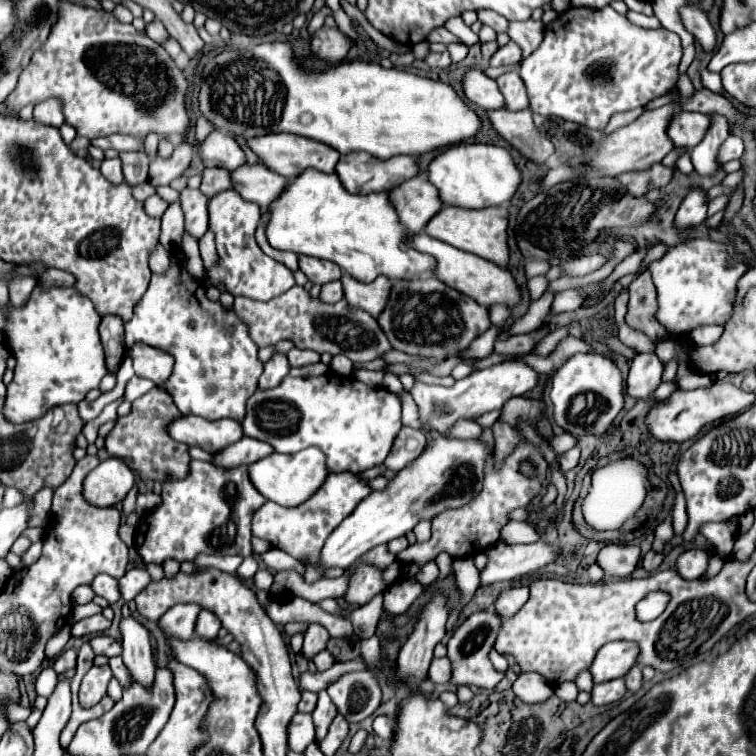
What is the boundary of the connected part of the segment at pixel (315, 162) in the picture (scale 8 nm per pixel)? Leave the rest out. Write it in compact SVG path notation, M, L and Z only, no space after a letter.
M271 133L271 135L263 135L263 137L255 137L247 141L247 147L259 157L259 161L273 169L275 173L293 179L299 173L303 173L307 167L315 167L323 173L333 173L337 161L339 161L339 153L333 151L333 147L325 145L325 143L317 143L313 139L307 137L299 137L299 135L289 135L289 133Z

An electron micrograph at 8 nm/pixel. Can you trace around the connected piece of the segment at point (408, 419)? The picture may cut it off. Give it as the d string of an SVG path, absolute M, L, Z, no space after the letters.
M397 393L397 397L401 399L403 405L402 424L404 426L415 427L415 423L417 423L417 405L415 405L413 397L409 393Z

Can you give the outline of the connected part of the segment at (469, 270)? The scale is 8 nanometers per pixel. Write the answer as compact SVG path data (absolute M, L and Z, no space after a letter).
M409 233L403 249L413 249L413 251L427 253L427 255L435 257L435 261L437 261L435 277L439 281L443 281L445 285L465 293L467 297L473 297L477 303L481 303L485 307L491 307L495 303L505 303L505 305L513 307L515 303L519 303L521 293L513 281L513 275L507 269L503 269L503 267L499 267L487 259L481 259L477 255L469 255L467 251L459 251L459 249L455 249L443 241L435 241L427 233Z

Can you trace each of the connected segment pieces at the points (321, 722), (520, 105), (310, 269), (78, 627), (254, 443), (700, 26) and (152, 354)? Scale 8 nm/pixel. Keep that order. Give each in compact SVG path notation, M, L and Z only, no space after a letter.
M321 691L321 693L319 693L317 707L315 707L315 711L313 711L313 723L315 723L315 735L317 735L315 741L317 741L317 743L323 741L323 737L325 737L325 733L329 731L329 725L331 725L331 721L333 721L335 715L337 715L335 705L331 703L329 695L327 695L325 691Z
M509 71L499 75L497 85L501 87L501 93L505 97L505 109L509 111L521 111L525 107L529 107L529 97L527 97L527 89L519 77L517 71Z
M299 257L299 269L307 275L313 285L325 285L329 281L337 281L341 277L341 269L333 265L333 261L321 261L317 257Z
M101 613L99 615L91 615L91 617L85 617L81 621L77 621L73 625L73 637L83 637L83 635L89 635L89 633L103 633L111 627L111 621L105 619Z
M241 437L237 443L225 447L221 453L213 453L211 463L215 467L231 469L231 467L239 467L239 465L251 465L251 461L257 461L257 459L265 457L267 453L273 453L271 445L263 445L257 439Z
M683 7L681 9L683 25L693 33L693 37L703 45L703 49L715 47L715 37L707 37L707 33L715 33L707 15L697 7Z
M135 343L129 349L129 357L133 361L133 369L139 377L151 379L155 385L163 385L173 369L173 357L169 353L149 347L145 343Z

